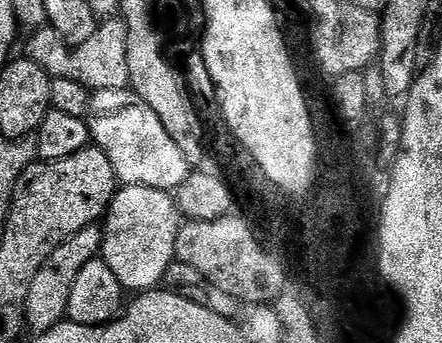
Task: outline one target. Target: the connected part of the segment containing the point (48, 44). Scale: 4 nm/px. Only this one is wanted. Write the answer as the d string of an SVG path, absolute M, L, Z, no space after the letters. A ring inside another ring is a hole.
M105 19L87 42L71 46L64 44L60 35L50 26L37 28L29 36L32 37L28 40L27 59L42 66L42 70L46 70L49 76L57 80L78 82L90 90L118 90L129 87L128 25L123 19Z

